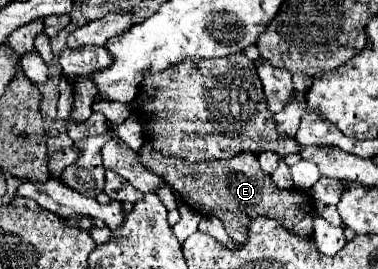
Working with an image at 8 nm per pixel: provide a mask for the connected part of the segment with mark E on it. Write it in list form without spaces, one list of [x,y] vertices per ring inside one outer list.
[[[146,139],[140,149],[142,163],[164,177],[164,181],[178,191],[182,203],[186,203],[190,209],[198,211],[200,215],[218,217],[224,223],[226,233],[230,239],[242,243],[246,241],[246,225],[250,217],[266,215],[276,219],[284,229],[296,233],[296,235],[310,235],[312,233],[312,215],[314,215],[314,203],[312,197],[306,191],[294,189],[278,189],[272,183],[272,177],[264,173],[258,165],[258,157],[250,151],[244,151],[230,159],[220,161],[202,161],[202,163],[188,163],[180,161],[180,157],[164,157],[162,153],[156,153]]]

